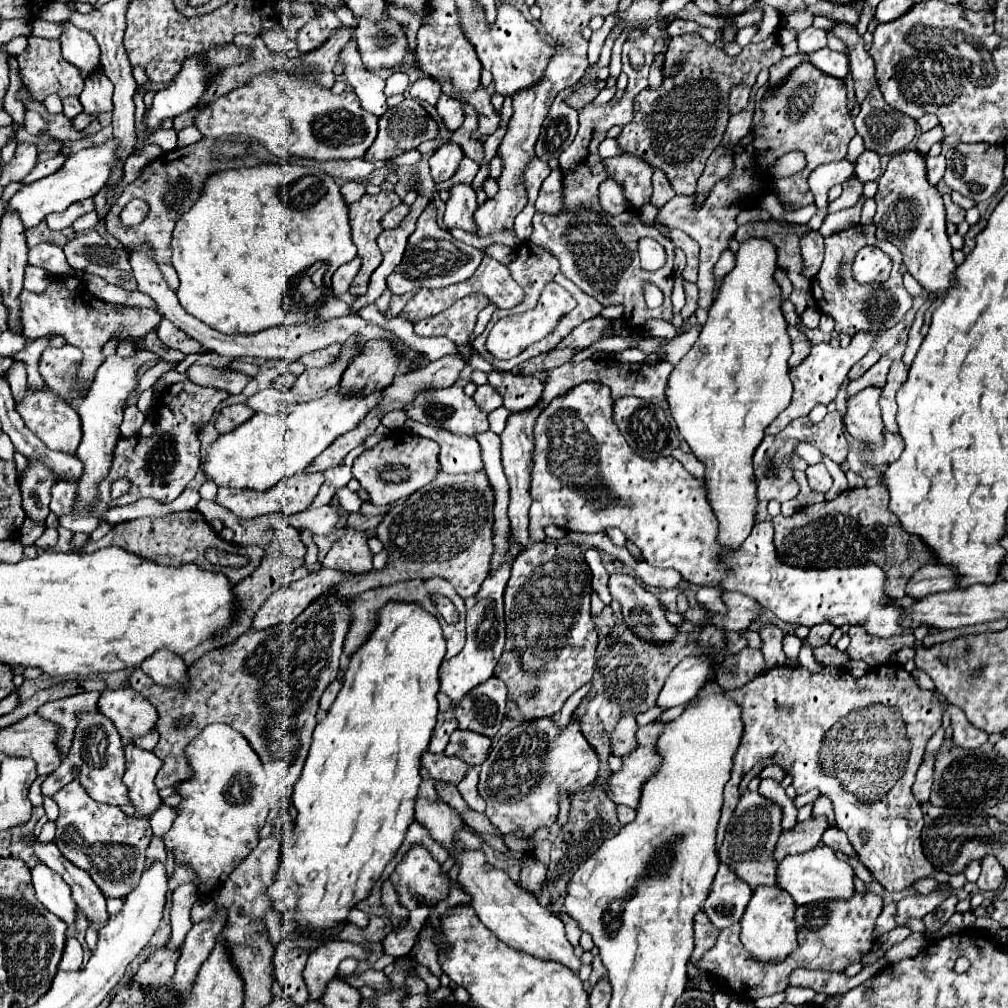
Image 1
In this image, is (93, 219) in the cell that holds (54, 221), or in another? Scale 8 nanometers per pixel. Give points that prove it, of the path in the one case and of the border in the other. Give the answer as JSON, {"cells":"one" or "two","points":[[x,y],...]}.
{"cells":"two","points":[[72,226],[78,218],[96,210]]}

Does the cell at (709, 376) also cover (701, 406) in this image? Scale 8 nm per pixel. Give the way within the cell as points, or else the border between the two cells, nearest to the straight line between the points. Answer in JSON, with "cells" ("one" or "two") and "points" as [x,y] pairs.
{"cells":"one","points":[[700,381]]}

